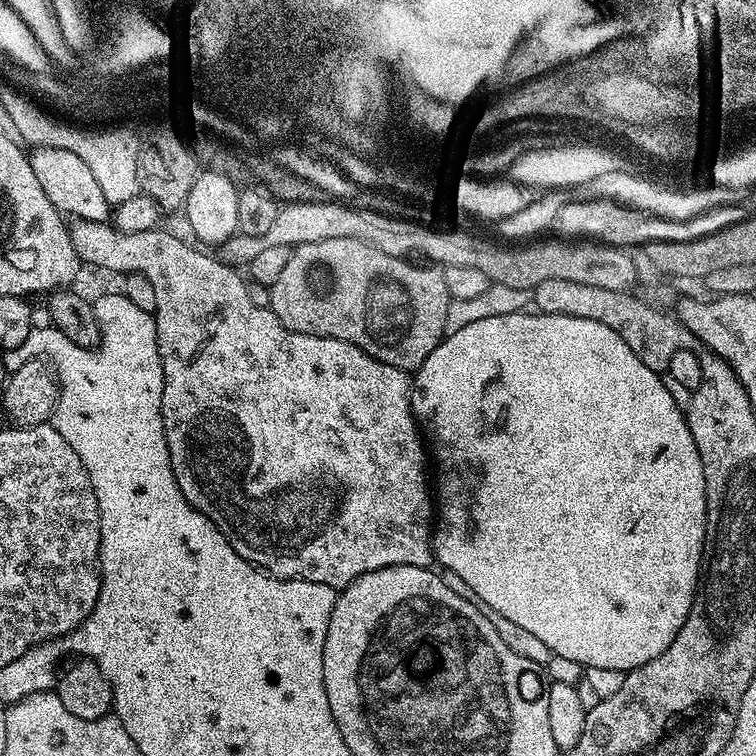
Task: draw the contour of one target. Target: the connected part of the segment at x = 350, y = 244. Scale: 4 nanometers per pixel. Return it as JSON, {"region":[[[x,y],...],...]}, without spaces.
{"region":[[[326,238],[320,242],[310,242],[309,244],[295,245],[290,262],[286,262],[286,266],[282,266],[282,274],[278,274],[278,278],[270,285],[271,289],[271,309],[272,313],[288,327],[291,332],[301,332],[302,334],[310,334],[311,336],[325,336],[326,338],[334,338],[342,342],[350,342],[354,346],[358,346],[363,352],[369,352],[374,358],[378,358],[382,362],[386,362],[395,368],[401,368],[402,371],[409,374],[415,373],[417,368],[422,366],[422,362],[426,362],[426,358],[430,358],[430,354],[444,339],[446,333],[446,310],[450,303],[446,280],[443,271],[436,266],[424,266],[428,268],[419,268],[416,263],[409,262],[407,259],[391,256],[382,250],[378,250],[374,246],[366,242],[354,238]]]}

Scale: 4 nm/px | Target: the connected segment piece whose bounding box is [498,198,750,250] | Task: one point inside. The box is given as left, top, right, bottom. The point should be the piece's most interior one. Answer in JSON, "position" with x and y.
{"position":[613,222]}

